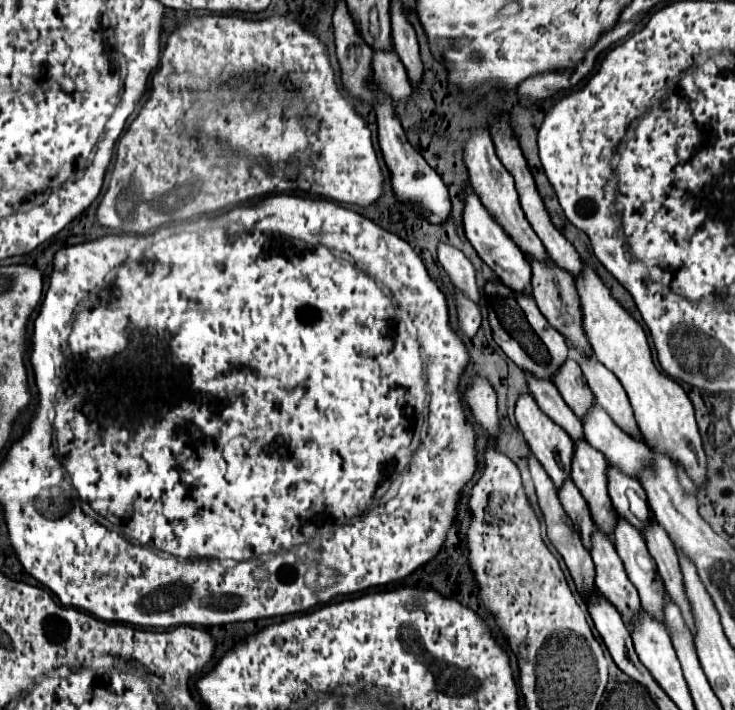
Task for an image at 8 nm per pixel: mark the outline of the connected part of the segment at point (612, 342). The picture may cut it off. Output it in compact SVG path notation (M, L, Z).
M585 265L583 275L575 277L575 285L581 297L583 327L593 353L609 371L619 377L629 395L641 433L645 433L645 437L649 437L649 441L653 441L653 445L657 445L657 449L661 449L661 453L665 453L671 461L681 461L681 465L685 465L685 473L689 473L689 477L693 477L697 483L697 489L703 489L707 483L707 457L691 399L675 379L661 373L653 365L643 327L617 301L613 301L611 291L605 289L605 283L589 265Z

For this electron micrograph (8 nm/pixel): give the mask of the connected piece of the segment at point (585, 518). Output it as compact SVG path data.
M565 481L565 485L559 491L559 499L561 499L565 513L573 521L577 533L581 533L581 541L585 541L585 549L589 551L589 541L593 535L593 521L591 521L591 513L587 509L587 503L581 497L581 493L573 481Z

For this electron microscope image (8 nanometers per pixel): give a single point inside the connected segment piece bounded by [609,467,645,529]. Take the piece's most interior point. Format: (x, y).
(618, 483)

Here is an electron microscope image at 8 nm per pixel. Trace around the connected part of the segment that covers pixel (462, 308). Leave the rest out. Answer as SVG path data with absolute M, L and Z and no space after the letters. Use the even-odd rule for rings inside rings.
M455 291L455 297L457 297L457 315L459 315L459 323L461 323L461 329L473 337L481 325L481 313L479 313L479 307L469 301L467 297L463 297L461 291Z

